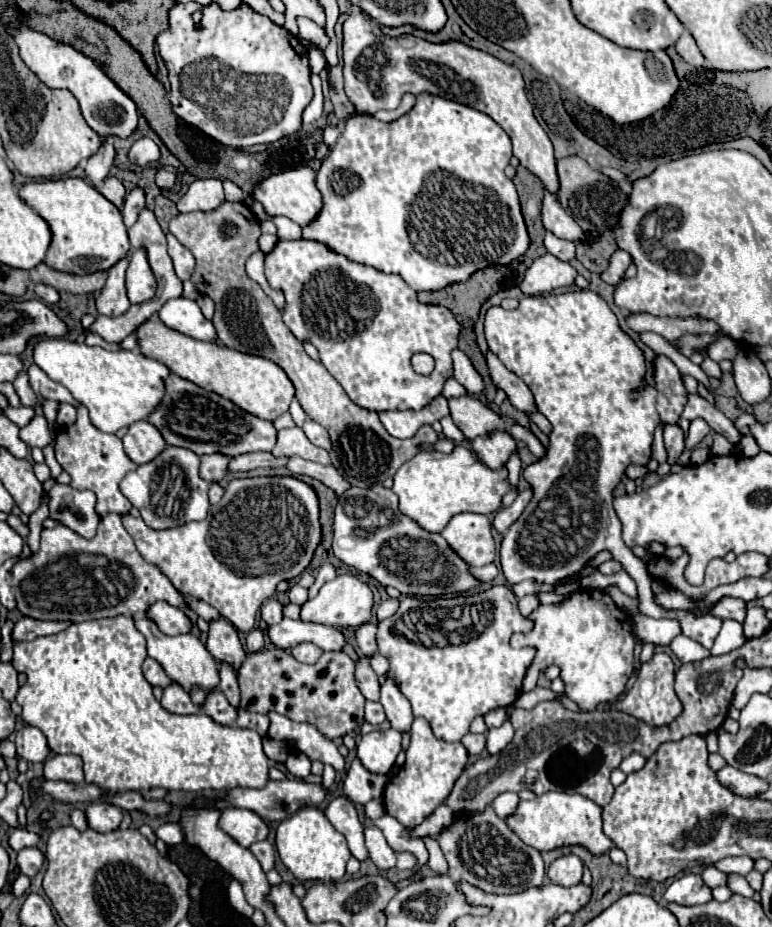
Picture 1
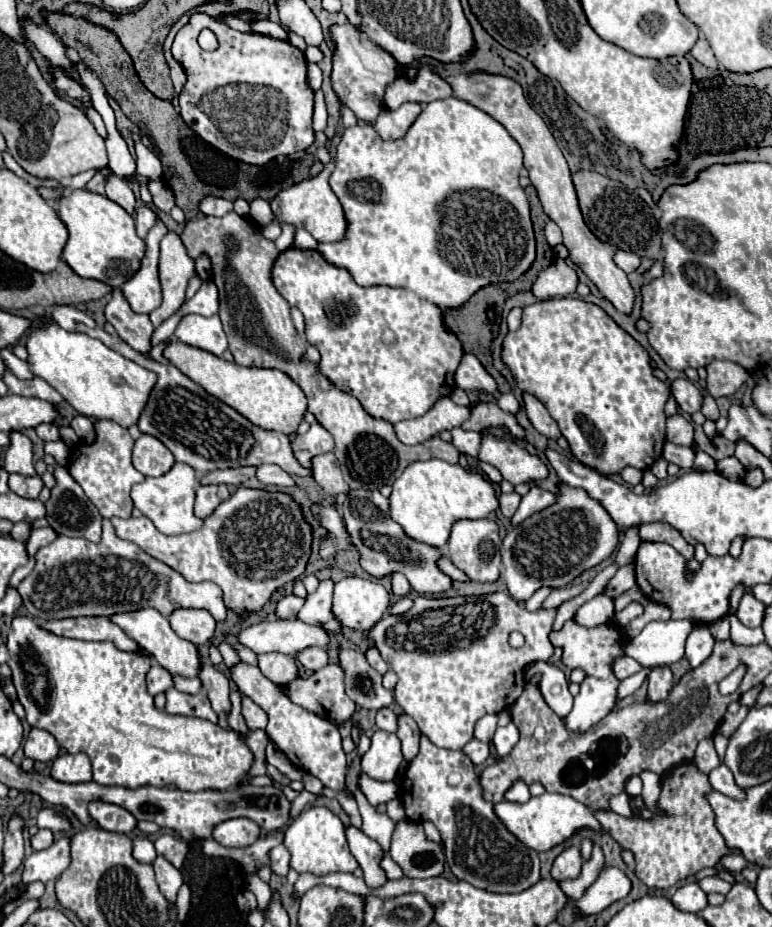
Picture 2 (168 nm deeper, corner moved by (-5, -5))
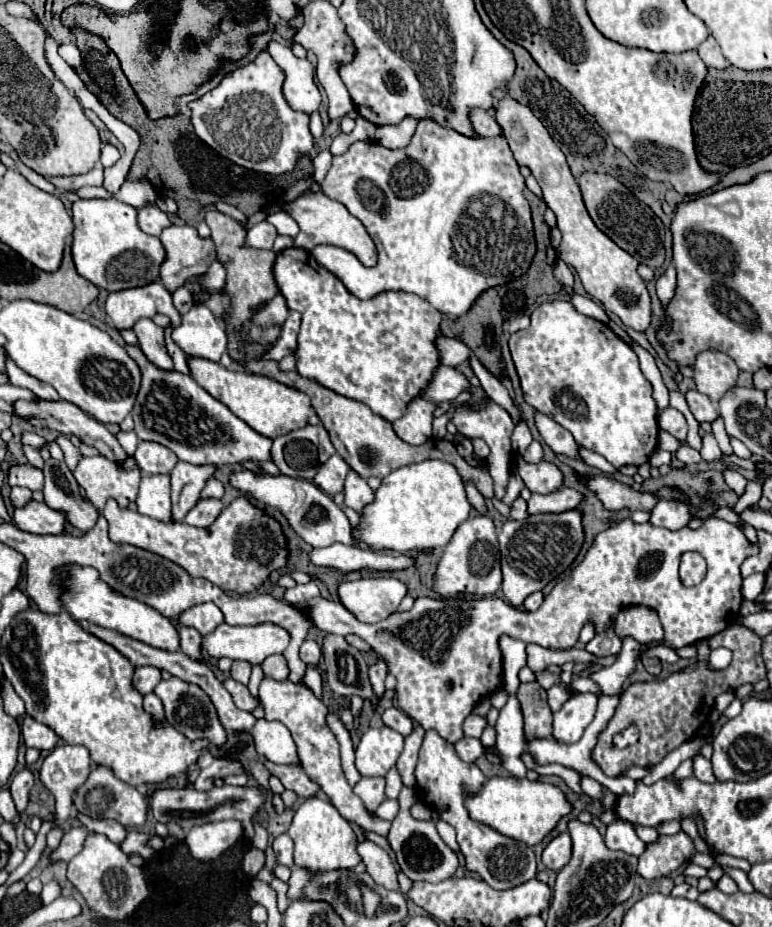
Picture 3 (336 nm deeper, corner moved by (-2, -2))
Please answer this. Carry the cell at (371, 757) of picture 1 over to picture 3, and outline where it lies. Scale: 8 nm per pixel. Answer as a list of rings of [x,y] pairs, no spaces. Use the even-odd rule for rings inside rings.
[[[390,727],[368,729],[356,747],[356,769],[364,777],[384,777],[404,747],[404,737]]]

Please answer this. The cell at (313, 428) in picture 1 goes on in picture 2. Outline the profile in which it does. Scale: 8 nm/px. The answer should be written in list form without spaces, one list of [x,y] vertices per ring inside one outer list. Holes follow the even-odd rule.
[[[311,424],[305,434],[297,434],[291,440],[291,450],[303,466],[311,466],[311,460],[315,456],[331,452],[333,448],[333,436],[321,424]]]

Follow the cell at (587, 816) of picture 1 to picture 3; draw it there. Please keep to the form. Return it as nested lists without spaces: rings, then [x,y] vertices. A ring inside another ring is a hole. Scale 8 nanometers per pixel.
[[[492,777],[484,783],[478,795],[466,795],[466,809],[474,821],[480,821],[498,833],[524,841],[526,845],[538,845],[556,825],[558,821],[572,811],[572,803],[566,799],[564,791],[546,781],[516,781],[512,777]]]

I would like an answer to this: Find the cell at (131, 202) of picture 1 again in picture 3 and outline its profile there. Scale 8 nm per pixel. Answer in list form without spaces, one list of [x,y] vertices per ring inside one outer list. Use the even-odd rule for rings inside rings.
[[[144,205],[142,209],[138,209],[138,227],[144,233],[158,237],[162,233],[162,229],[168,225],[172,225],[168,215],[164,211],[160,211],[156,205]]]

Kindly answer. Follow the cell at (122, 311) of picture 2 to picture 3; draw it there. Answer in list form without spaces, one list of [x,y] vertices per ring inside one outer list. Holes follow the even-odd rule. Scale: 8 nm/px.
[[[140,319],[136,321],[136,327],[132,331],[138,337],[138,347],[142,353],[160,369],[172,369],[172,359],[168,357],[164,349],[164,331],[162,327],[154,325],[152,319]]]

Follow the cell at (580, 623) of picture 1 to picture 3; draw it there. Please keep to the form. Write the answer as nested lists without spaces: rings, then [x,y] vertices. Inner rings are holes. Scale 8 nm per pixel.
[[[582,693],[572,695],[560,711],[554,713],[554,737],[562,743],[576,743],[596,713],[598,695]]]

